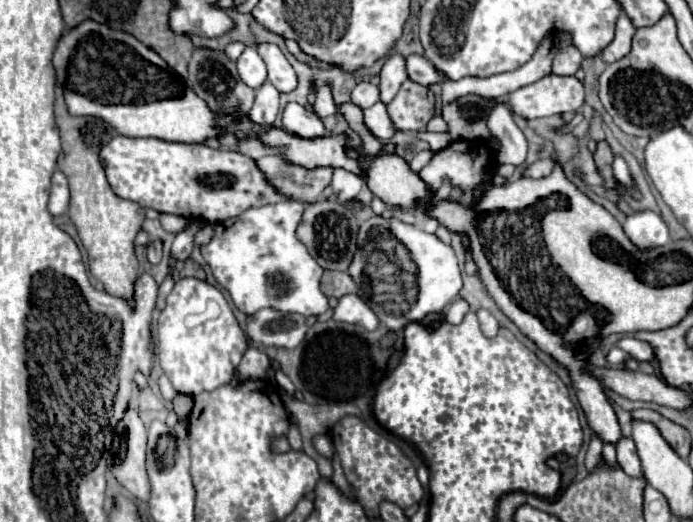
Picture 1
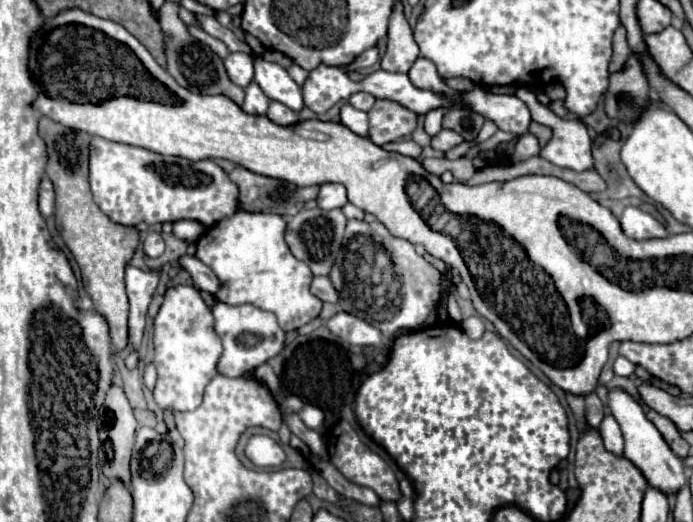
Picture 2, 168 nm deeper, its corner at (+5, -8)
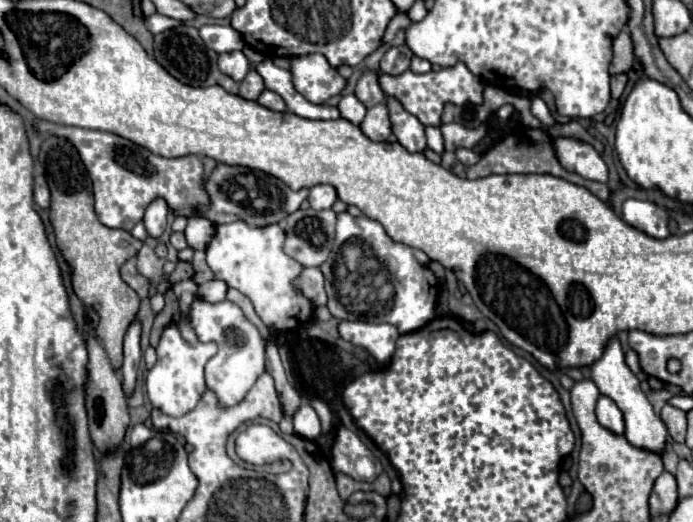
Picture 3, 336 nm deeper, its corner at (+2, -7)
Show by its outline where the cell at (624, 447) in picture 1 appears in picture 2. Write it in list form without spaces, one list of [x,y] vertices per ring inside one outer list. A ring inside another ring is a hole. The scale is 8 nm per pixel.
[[[604,415],[602,423],[600,423],[600,435],[602,435],[604,445],[606,445],[608,451],[612,451],[616,455],[622,455],[624,439],[622,439],[620,427],[618,427],[618,423],[616,423],[616,419],[612,415]]]

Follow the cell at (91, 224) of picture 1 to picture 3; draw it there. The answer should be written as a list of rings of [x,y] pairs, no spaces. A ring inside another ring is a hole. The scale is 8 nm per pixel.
[[[53,134],[45,136],[37,158],[43,170],[49,172],[47,182],[51,188],[51,224],[55,230],[57,246],[73,270],[73,290],[85,306],[93,306],[97,310],[97,336],[101,338],[113,368],[119,370],[123,364],[123,334],[141,306],[139,294],[123,282],[119,270],[139,252],[143,242],[125,230],[113,230],[99,222],[93,210],[91,178],[83,160],[79,158],[79,152],[67,138]]]

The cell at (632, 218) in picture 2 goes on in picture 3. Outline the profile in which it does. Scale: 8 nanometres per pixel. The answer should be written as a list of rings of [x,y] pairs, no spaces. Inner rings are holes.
[[[629,198],[623,204],[623,220],[645,232],[651,238],[667,238],[669,236],[669,228],[667,228],[667,212],[665,208],[657,206],[655,202],[649,200],[635,200]]]

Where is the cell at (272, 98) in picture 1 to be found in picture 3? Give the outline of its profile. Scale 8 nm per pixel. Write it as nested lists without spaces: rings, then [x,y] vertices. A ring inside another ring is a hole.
[[[251,70],[251,72],[245,76],[245,80],[241,82],[239,96],[245,98],[245,100],[257,100],[263,90],[265,90],[265,84],[263,84],[261,76],[259,76],[255,70]]]

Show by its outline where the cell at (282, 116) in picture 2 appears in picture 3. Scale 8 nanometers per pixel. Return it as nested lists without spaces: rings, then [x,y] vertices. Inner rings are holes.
[[[265,90],[265,92],[263,92],[263,96],[259,96],[259,100],[257,100],[257,102],[259,102],[261,106],[269,108],[269,110],[275,110],[275,112],[285,112],[285,110],[287,110],[287,106],[285,106],[283,98],[281,98],[279,94],[271,92],[271,90]]]

